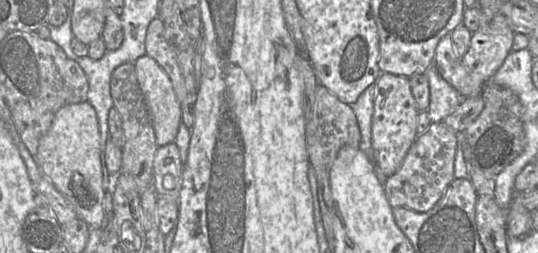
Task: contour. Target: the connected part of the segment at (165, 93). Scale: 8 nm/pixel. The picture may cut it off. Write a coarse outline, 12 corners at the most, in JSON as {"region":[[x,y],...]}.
{"region":[[146,54],[133,64],[157,146],[182,114],[169,77]]}

